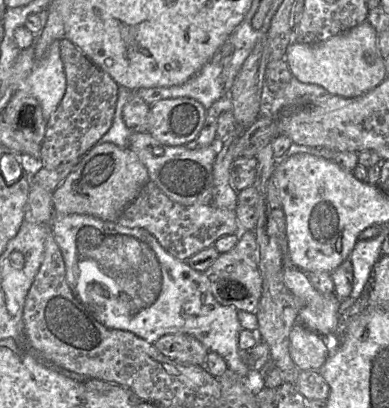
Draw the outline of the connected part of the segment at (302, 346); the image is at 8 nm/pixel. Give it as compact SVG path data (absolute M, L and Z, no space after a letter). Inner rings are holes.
M297 321L290 332L290 355L300 370L319 371L330 355L325 337Z

